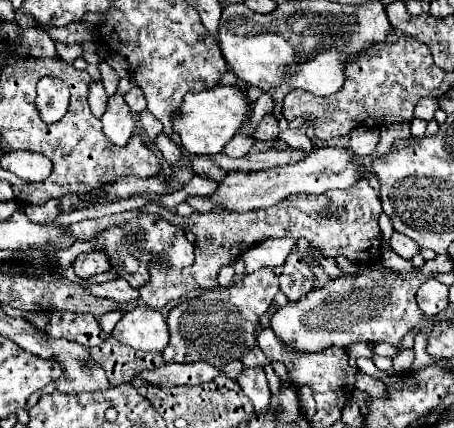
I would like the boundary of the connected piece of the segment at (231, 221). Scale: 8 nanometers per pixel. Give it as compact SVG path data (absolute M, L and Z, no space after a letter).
M359 180L353 184L353 188L341 190L329 190L323 194L297 194L287 196L281 200L281 204L275 204L273 208L261 208L253 212L229 212L217 208L217 212L193 212L189 218L183 218L179 214L173 214L169 208L163 208L157 202L149 202L141 210L131 210L123 214L111 214L97 220L83 220L77 224L67 226L73 238L77 240L89 240L93 238L99 228L113 228L123 226L131 218L139 214L155 214L165 216L165 220L171 220L171 224L181 226L195 234L195 264L191 268L159 268L157 264L149 266L149 282L139 288L139 294L143 302L149 308L161 310L171 302L181 300L181 296L193 292L193 290L213 290L217 288L217 274L221 266L229 266L233 260L237 260L245 250L259 244L265 238L271 236L293 236L293 238L305 238L313 242L327 258L345 256L351 262L365 264L373 258L381 256L381 230L379 230L379 214L381 214L381 202L377 192L371 188L367 180Z

